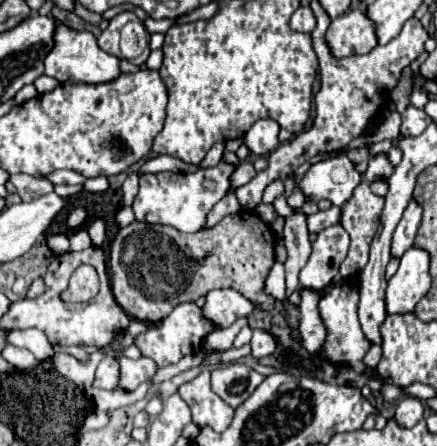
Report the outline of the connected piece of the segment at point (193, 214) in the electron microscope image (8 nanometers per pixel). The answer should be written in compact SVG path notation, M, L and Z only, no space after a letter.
M224 160L214 168L202 168L194 174L158 172L140 174L140 192L132 204L136 220L148 224L168 224L180 232L198 232L204 226L210 208L228 192L228 174L234 166Z

